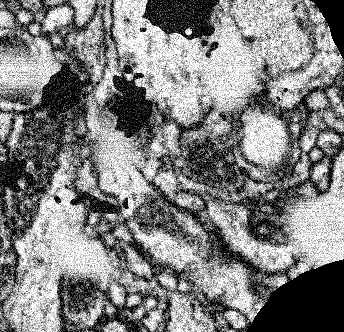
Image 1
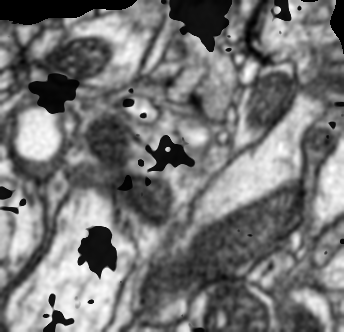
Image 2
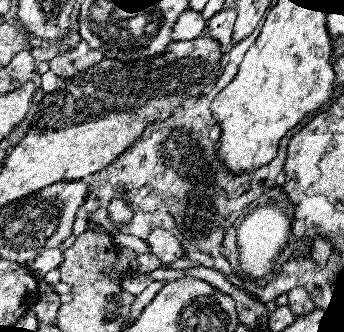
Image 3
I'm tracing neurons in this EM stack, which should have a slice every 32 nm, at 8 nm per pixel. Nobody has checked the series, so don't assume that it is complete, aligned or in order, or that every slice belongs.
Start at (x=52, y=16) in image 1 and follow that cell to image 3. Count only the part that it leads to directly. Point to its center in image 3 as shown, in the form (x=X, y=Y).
(x=222, y=24)

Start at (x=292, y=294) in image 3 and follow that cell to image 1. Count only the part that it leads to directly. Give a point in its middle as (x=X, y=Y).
(x=328, y=141)

